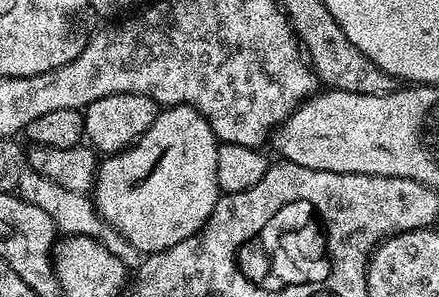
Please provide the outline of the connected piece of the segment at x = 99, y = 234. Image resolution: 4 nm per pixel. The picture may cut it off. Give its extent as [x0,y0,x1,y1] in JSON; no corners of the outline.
[17,168,141,267]

